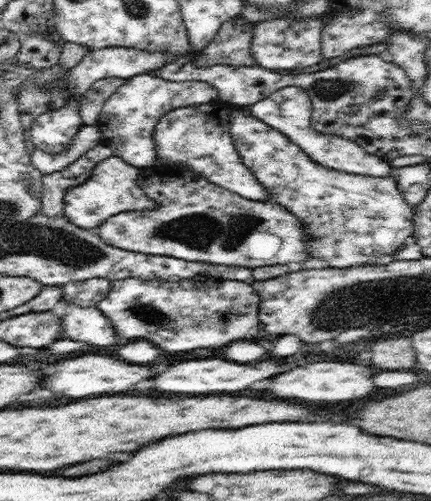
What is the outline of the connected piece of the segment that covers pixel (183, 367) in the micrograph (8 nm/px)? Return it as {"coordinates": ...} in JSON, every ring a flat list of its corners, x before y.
{"coordinates":[[193,359,193,361,181,361,181,363,173,363,169,365,167,371,163,371,161,375,157,373,155,379,155,389,157,391,171,391,171,393,179,393,179,395,209,395,213,391,241,391,247,389,249,385,253,385,255,381,261,379,269,379,273,375,277,375,279,363,275,361,259,361,255,365,241,365,241,363,233,363,233,361,223,361,223,359]]}

